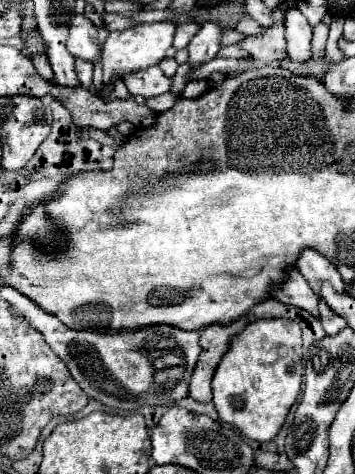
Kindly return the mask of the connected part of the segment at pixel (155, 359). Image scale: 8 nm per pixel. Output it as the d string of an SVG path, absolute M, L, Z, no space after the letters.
M35 306L29 308L31 310L25 314L25 318L35 330L41 330L51 350L67 364L71 376L89 398L115 410L137 412L141 406L171 408L187 396L189 380L201 352L201 330L185 332L169 324L115 332L69 330L59 322L57 316L45 314L45 310Z

